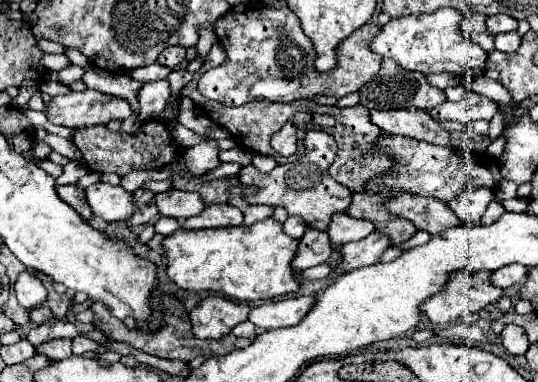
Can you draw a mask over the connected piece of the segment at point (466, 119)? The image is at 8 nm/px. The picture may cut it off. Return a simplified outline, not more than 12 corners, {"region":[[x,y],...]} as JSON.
{"region":[[469,90],[431,110],[439,120],[491,120],[499,106]]}

